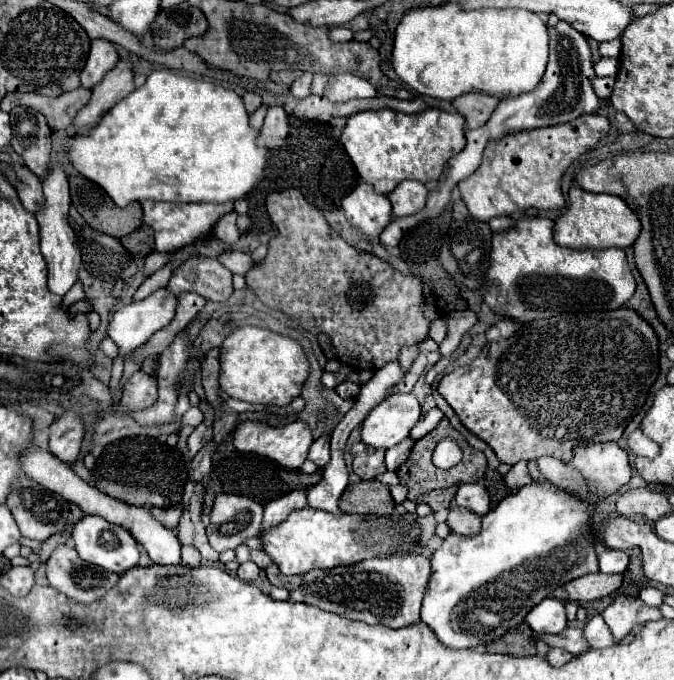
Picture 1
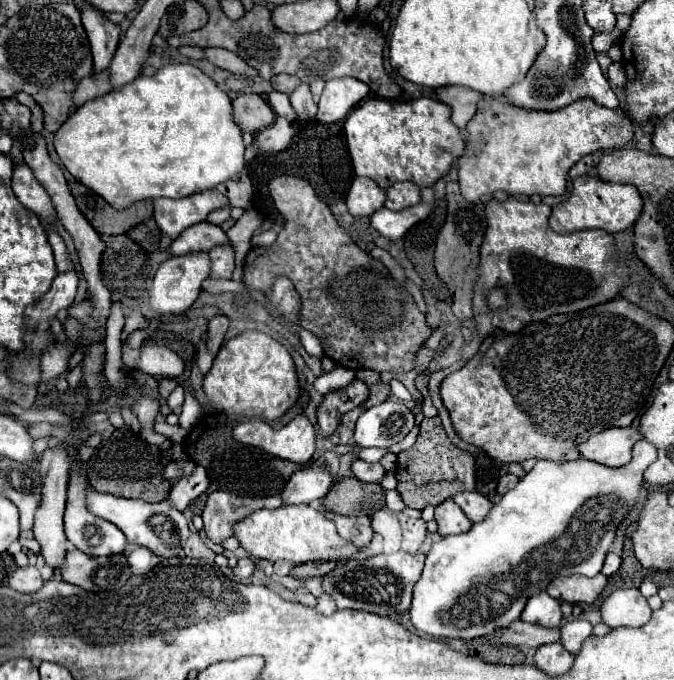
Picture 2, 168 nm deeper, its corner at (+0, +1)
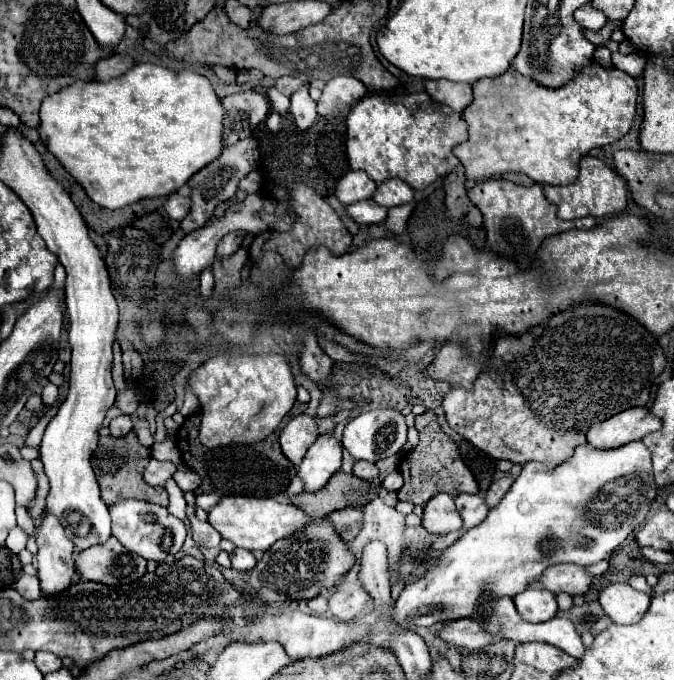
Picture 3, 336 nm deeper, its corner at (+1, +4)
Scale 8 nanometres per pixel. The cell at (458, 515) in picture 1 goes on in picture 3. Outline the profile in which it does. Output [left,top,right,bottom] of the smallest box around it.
[422,493,464,535]

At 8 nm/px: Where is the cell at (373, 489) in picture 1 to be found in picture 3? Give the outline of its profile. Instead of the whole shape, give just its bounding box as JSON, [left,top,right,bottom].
[290,471,380,519]

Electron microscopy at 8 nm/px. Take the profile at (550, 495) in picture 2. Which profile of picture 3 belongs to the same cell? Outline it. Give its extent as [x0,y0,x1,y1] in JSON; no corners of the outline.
[392,441,656,627]

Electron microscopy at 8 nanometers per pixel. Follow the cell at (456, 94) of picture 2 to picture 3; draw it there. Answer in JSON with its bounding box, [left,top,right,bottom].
[424,79,472,115]

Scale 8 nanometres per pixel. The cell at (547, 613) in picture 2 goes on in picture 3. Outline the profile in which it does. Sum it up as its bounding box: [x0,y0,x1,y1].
[514,587,558,623]

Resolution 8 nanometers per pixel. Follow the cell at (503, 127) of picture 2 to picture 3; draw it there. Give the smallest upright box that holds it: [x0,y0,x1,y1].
[454,61,636,185]

